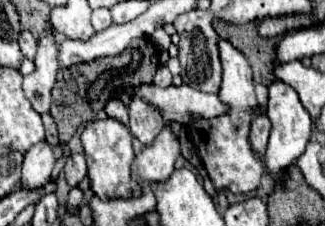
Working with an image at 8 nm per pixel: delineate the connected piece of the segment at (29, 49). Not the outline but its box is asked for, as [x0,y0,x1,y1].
[18,31,36,59]

